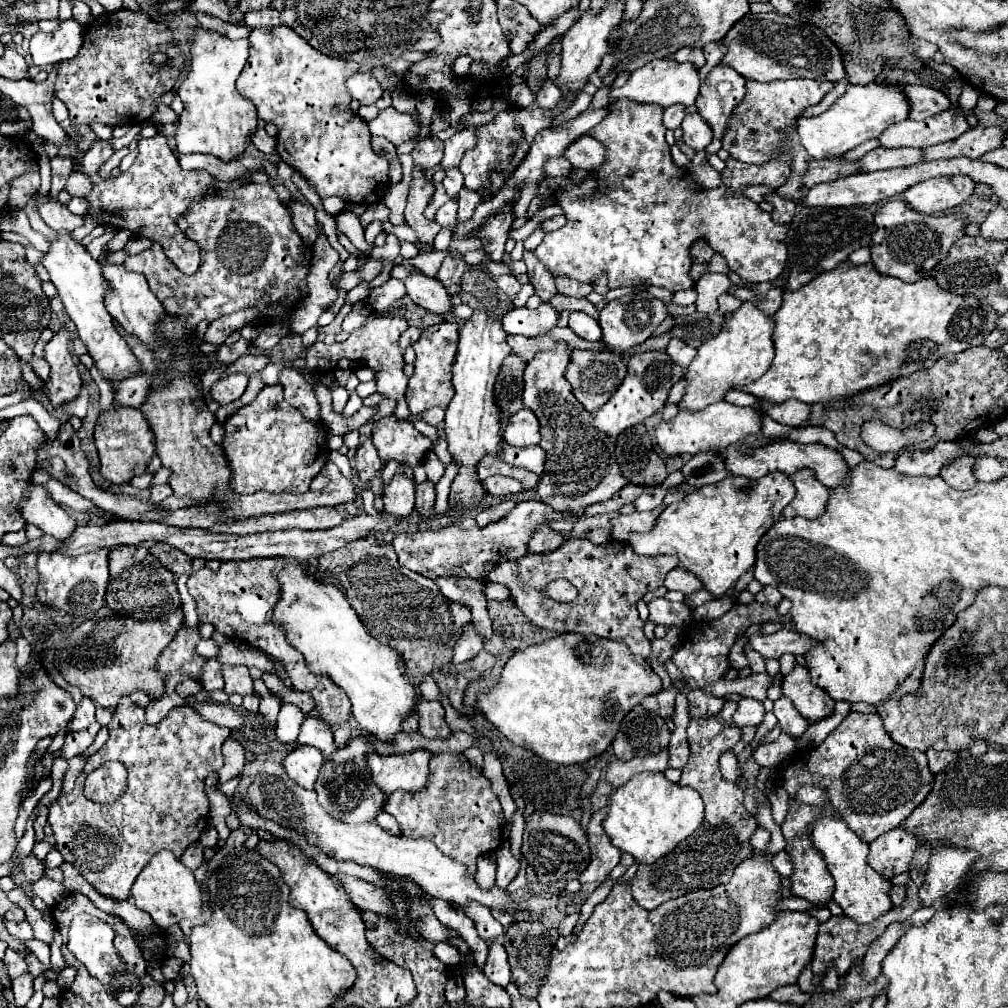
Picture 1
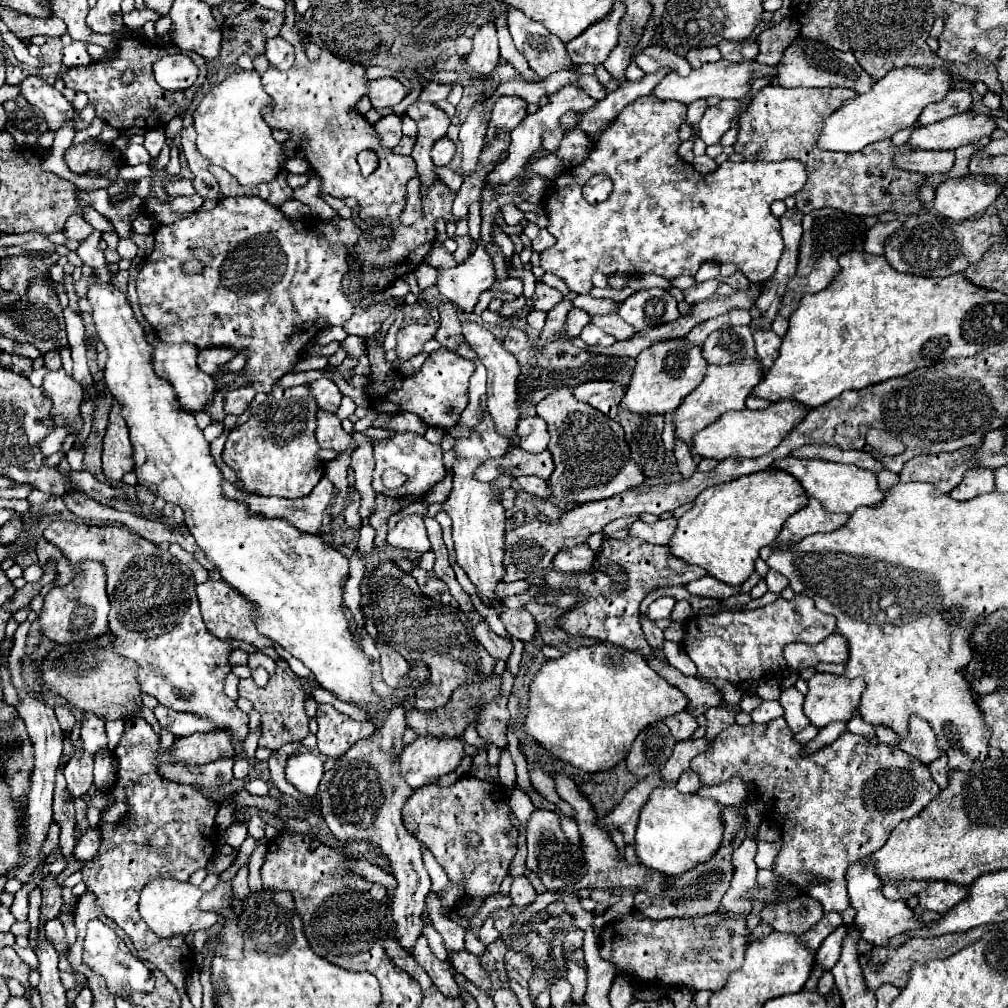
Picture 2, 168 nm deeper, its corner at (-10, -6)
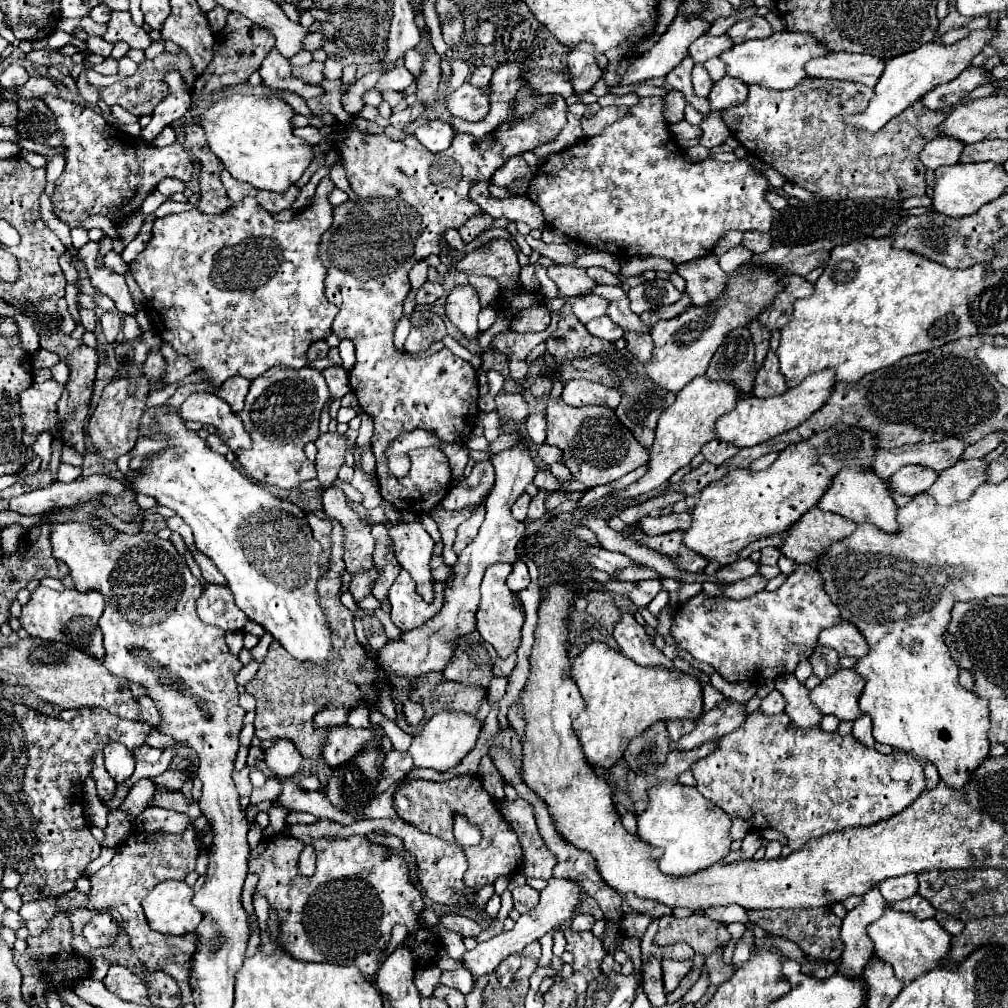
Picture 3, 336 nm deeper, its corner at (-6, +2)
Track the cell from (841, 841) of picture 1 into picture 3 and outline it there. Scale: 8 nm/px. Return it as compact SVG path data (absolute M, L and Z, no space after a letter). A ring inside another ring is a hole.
M888 907L878 921L868 925L868 935L874 941L876 953L894 967L894 973L902 983L910 983L916 977L920 977L924 971L932 971L936 967L946 967L946 969L958 967L944 961L950 953L952 935L946 933L936 923L936 919L920 921L910 913L898 913L892 907Z

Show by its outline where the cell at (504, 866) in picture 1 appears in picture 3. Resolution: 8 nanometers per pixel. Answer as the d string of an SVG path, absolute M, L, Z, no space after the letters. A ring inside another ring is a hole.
M520 885L512 891L514 897L514 909L522 915L522 913L530 913L536 905L538 905L538 891L528 887L528 885Z

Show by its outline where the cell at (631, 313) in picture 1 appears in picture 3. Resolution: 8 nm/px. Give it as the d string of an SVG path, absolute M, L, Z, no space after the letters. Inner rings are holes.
M654 279L650 283L640 283L628 291L630 297L630 309L634 313L644 313L652 309L654 305L670 305L676 303L684 293L678 291L668 279Z

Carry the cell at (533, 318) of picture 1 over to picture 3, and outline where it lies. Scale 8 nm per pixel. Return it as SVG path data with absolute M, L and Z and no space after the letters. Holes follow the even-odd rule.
M590 293L588 297L570 297L568 299L572 303L572 311L574 315L582 321L582 323L588 323L590 319L596 319L596 317L602 317L606 315L606 309L608 309L608 299L596 295L596 293Z

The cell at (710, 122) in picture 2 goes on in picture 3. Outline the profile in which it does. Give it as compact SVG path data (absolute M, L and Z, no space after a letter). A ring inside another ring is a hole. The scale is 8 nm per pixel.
M724 75L720 81L714 83L708 99L712 103L712 111L724 111L728 105L742 103L746 95L748 95L748 85L744 81Z

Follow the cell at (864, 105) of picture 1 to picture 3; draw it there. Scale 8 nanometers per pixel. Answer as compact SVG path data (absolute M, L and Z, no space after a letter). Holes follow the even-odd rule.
M980 29L980 31L970 31L964 39L956 41L954 45L944 45L944 43L936 43L930 41L922 47L918 47L916 51L904 53L900 57L894 57L886 63L886 69L878 81L878 85L874 87L876 95L870 101L868 109L864 109L858 115L848 117L848 125L858 125L870 133L876 133L878 129L882 129L890 119L894 119L896 115L900 115L908 105L912 105L916 99L922 99L924 93L932 91L936 85L944 83L944 81L952 81L956 79L966 67L970 67L972 59L982 53L982 49L990 43L990 39L996 37L996 29Z

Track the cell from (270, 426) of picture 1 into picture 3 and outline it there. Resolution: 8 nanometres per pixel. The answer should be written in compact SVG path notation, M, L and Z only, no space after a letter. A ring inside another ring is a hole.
M310 367L270 369L252 381L244 409L236 413L252 439L248 453L236 453L246 473L260 483L270 483L280 489L292 489L314 479L316 469L314 463L306 459L304 445L318 439L318 421L328 397L330 391L322 373Z

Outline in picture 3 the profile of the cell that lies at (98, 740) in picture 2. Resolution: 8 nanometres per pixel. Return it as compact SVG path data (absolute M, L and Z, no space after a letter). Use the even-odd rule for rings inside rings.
M98 750L94 757L94 771L92 771L92 777L96 779L96 787L98 787L98 797L102 801L108 801L114 797L116 793L116 781L108 774L104 766L103 752Z

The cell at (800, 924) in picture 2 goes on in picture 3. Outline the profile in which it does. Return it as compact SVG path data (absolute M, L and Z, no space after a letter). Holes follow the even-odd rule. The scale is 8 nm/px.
M824 907L824 909L790 909L790 911L786 911L786 909L752 911L752 913L748 913L748 921L752 921L754 925L760 925L770 935L780 935L780 937L786 937L786 939L798 943L806 955L812 955L816 959L838 961L842 951L844 951L844 943L840 939L842 919L838 919L830 907Z

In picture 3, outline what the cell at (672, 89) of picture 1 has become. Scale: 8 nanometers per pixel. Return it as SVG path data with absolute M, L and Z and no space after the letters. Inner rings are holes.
M778 31L766 39L752 39L740 45L734 45L728 53L722 53L722 61L726 63L726 73L732 77L742 79L744 83L764 85L768 89L792 89L794 85L808 79L804 65L814 57L824 57L832 53L832 49L824 47L816 37L810 33L790 33Z

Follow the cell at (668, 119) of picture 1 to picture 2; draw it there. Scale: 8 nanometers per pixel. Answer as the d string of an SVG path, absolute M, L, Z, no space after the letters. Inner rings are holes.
M694 101L692 105L688 105L688 115L686 115L686 123L692 127L692 125L696 125L698 121L700 121L700 117L702 117L702 113L706 111L706 101Z

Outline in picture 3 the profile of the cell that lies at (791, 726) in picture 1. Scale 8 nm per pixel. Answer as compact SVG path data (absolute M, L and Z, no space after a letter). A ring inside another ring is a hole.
M794 673L778 677L776 679L776 689L784 695L786 715L792 719L792 723L796 727L808 729L808 727L814 727L822 721L824 715L810 701L810 691L796 679Z

